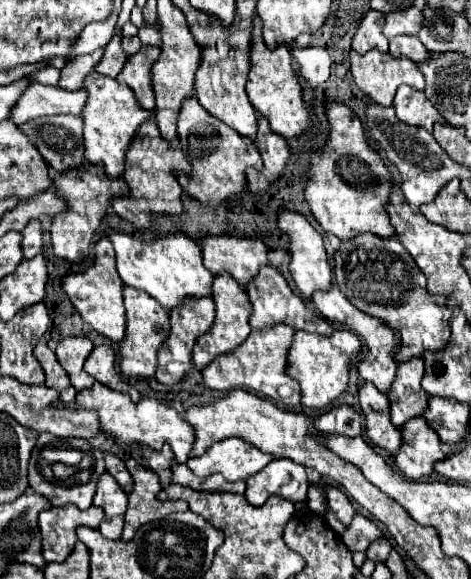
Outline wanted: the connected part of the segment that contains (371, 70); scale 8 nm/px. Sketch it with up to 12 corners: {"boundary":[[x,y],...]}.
{"boundary":[[381,51],[351,59],[359,89],[389,107],[399,85],[425,89],[411,59]]}

